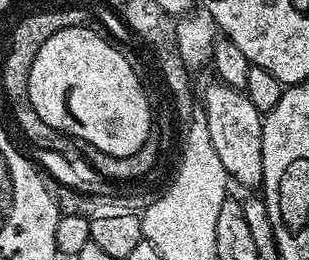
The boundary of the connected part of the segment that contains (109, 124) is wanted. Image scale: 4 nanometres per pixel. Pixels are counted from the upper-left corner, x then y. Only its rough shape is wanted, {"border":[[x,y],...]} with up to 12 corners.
{"border":[[89,26],[40,44],[30,103],[112,156],[152,137],[133,64]]}

